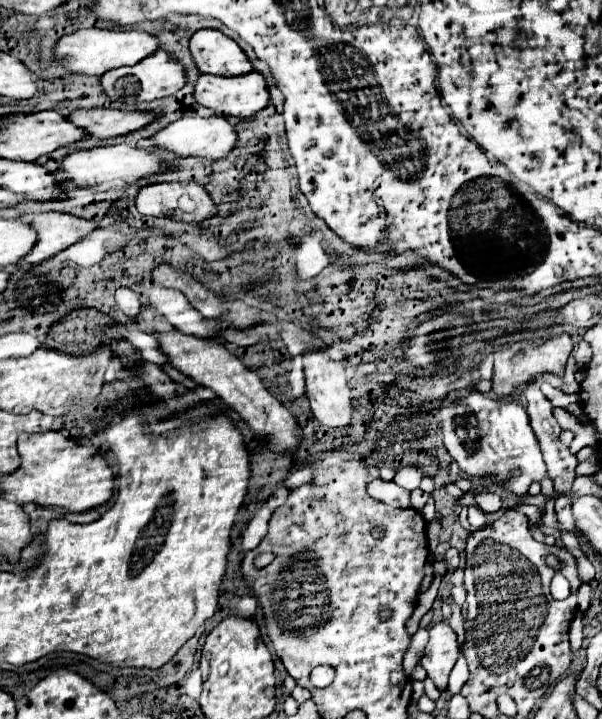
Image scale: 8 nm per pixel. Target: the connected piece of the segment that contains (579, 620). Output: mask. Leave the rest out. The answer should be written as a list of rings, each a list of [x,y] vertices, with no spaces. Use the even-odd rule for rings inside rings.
[[[578,611],[575,618],[571,621],[569,627],[569,641],[571,649],[578,652],[582,648],[584,634],[583,634],[583,616],[581,611]]]

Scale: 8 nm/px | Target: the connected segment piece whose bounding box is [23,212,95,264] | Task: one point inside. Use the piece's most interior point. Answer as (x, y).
(55, 231)

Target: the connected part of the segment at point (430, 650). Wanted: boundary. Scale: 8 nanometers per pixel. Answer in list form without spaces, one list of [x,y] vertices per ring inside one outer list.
[[[447,622],[431,624],[429,642],[425,646],[421,664],[427,670],[427,676],[435,682],[439,690],[447,688],[447,678],[457,658],[459,658],[459,644],[451,626]]]

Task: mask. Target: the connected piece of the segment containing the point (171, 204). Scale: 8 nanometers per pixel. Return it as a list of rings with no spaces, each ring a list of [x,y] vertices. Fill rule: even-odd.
[[[159,182],[139,188],[135,206],[145,216],[175,216],[183,222],[201,222],[215,216],[207,190],[195,182]]]

